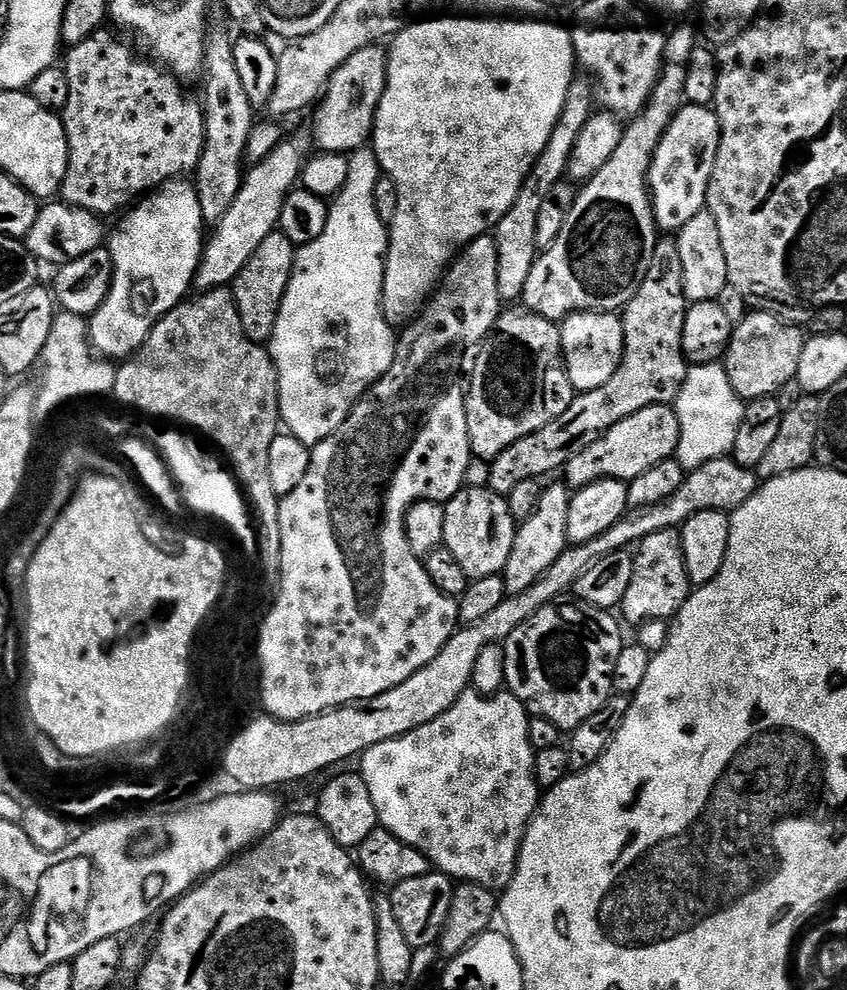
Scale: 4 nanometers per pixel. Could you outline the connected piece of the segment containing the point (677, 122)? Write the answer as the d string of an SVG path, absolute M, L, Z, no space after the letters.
M685 103L672 119L648 171L648 190L652 198L652 213L661 233L676 234L698 213L705 211L708 202L710 174L718 158L720 127L715 111L697 104Z

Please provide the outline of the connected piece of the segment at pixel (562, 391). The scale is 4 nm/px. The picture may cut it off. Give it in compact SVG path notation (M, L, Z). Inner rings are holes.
M523 306L509 308L512 308L509 312L508 309L501 311L492 335L479 349L470 368L470 379L466 384L466 422L472 455L477 461L491 462L495 456L502 454L502 450L506 450L506 446L514 446L518 438L526 438L526 434L542 430L547 424L554 422L554 418L566 414L574 395L570 378L564 371L560 324L529 312Z

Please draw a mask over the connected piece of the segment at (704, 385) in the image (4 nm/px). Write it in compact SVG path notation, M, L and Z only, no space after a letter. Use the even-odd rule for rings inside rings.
M723 363L692 364L684 379L684 412L682 408L682 455L679 462L685 473L693 472L706 462L723 460L738 438L738 426L742 426L746 401L730 386Z

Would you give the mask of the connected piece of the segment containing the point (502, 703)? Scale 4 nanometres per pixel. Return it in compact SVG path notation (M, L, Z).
M469 690L457 698L454 706L450 706L450 710L446 710L446 714L438 714L438 718L434 718L434 722L426 722L426 726L418 726L406 733L405 736L390 738L386 742L378 742L378 746L370 746L370 750L366 750L359 757L358 771L363 776L366 787L370 790L370 799L374 802L374 810L378 810L379 827L394 834L403 844L414 846L414 850L418 850L426 857L429 865L435 871L443 872L445 876L452 877L453 881L486 886L493 890L507 888L516 873L516 863L520 857L520 847L524 841L528 824L535 816L542 799L542 790L536 785L534 778L536 752L530 742L529 719L523 702L507 690L501 690L494 696L484 696L481 692Z

